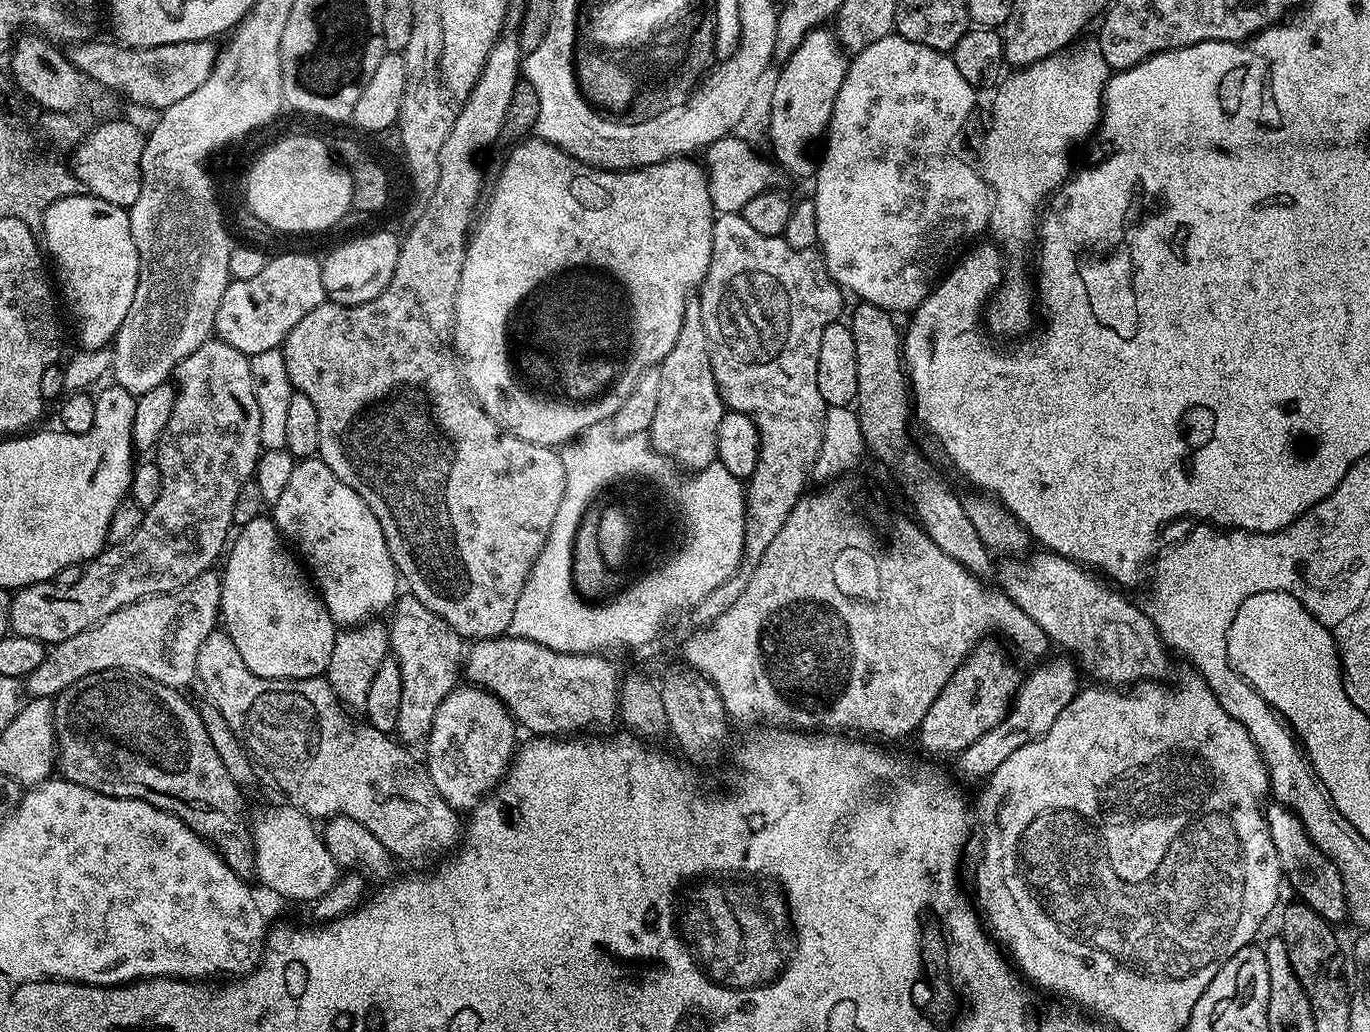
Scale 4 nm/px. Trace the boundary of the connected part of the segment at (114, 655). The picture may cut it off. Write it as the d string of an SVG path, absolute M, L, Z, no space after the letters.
M216 570L198 574L196 580L192 580L185 588L179 588L177 592L163 592L160 596L147 596L144 600L127 604L122 610L99 620L92 628L82 630L82 634L74 634L74 638L66 638L51 645L44 653L42 666L38 666L38 670L34 670L26 678L27 695L32 698L55 698L74 682L95 672L135 672L177 690L187 689L187 684L197 679L198 652L202 650L202 644L210 633L217 631L218 621L221 619L220 577L221 573Z

